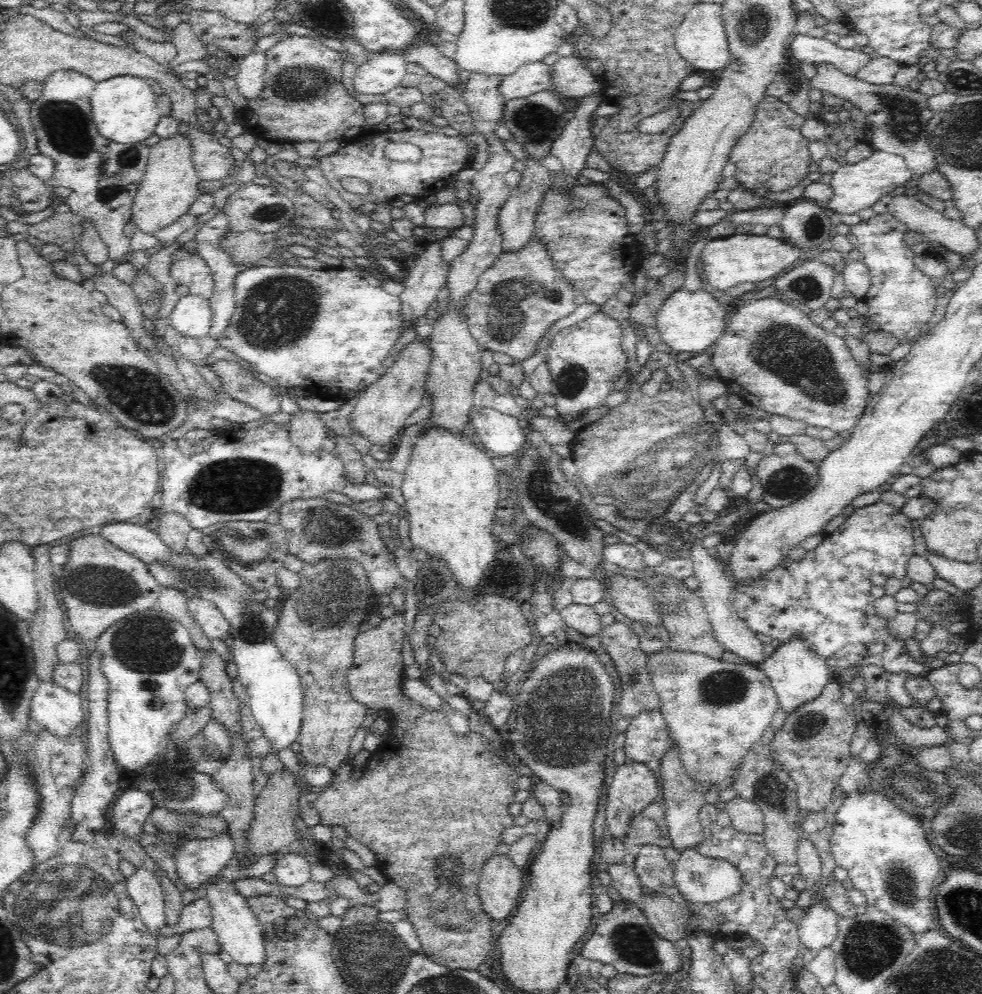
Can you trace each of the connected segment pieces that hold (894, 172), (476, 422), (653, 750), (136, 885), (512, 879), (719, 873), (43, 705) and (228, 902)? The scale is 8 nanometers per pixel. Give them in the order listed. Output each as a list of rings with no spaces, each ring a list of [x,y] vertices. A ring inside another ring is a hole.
[[[873,149],[872,155],[857,163],[844,164],[834,171],[830,186],[832,187],[832,200],[826,204],[831,212],[845,215],[856,214],[871,208],[882,196],[890,194],[898,186],[910,186],[915,183],[915,174],[905,157],[902,155]]]
[[[473,407],[469,414],[469,422],[472,424],[478,440],[484,444],[485,449],[490,454],[500,458],[516,457],[524,450],[528,441],[525,438],[526,432],[520,427],[519,419],[526,416],[526,413],[520,414],[518,417],[505,415],[490,407]]]
[[[648,710],[633,716],[626,729],[624,750],[628,760],[636,763],[658,764],[670,748],[669,732],[660,710]]]
[[[137,868],[135,875],[127,879],[128,893],[138,907],[148,934],[156,940],[162,936],[162,930],[168,926],[164,894],[155,872],[146,868]]]
[[[506,854],[486,860],[479,878],[479,897],[482,908],[492,920],[510,917],[518,906],[520,894],[526,886],[525,870],[516,866]]]
[[[699,846],[684,848],[674,870],[674,881],[687,902],[716,904],[736,898],[744,888],[744,873],[727,859],[714,859],[700,854]]]
[[[54,679],[41,680],[31,698],[29,714],[42,727],[65,737],[83,728],[86,712],[79,696],[60,686]]]
[[[218,883],[209,888],[206,897],[212,903],[212,924],[211,927],[220,937],[222,951],[230,954],[236,964],[242,966],[254,966],[254,968],[264,968],[268,955],[264,947],[262,929],[256,918],[247,906],[247,899],[240,896],[231,887],[231,883]]]

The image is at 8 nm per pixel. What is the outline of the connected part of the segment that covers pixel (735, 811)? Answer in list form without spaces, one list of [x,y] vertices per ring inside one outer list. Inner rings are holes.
[[[738,796],[725,798],[725,809],[732,819],[732,827],[744,834],[763,836],[766,830],[763,812],[750,800]]]

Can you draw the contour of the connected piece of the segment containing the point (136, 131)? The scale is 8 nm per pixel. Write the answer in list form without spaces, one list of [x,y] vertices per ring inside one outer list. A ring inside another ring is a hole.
[[[130,75],[116,76],[95,86],[90,99],[93,122],[99,134],[113,142],[121,145],[142,143],[155,134],[161,118],[157,98],[144,79]]]

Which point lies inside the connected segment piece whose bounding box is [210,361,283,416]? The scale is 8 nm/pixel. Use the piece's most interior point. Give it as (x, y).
(239, 384)

